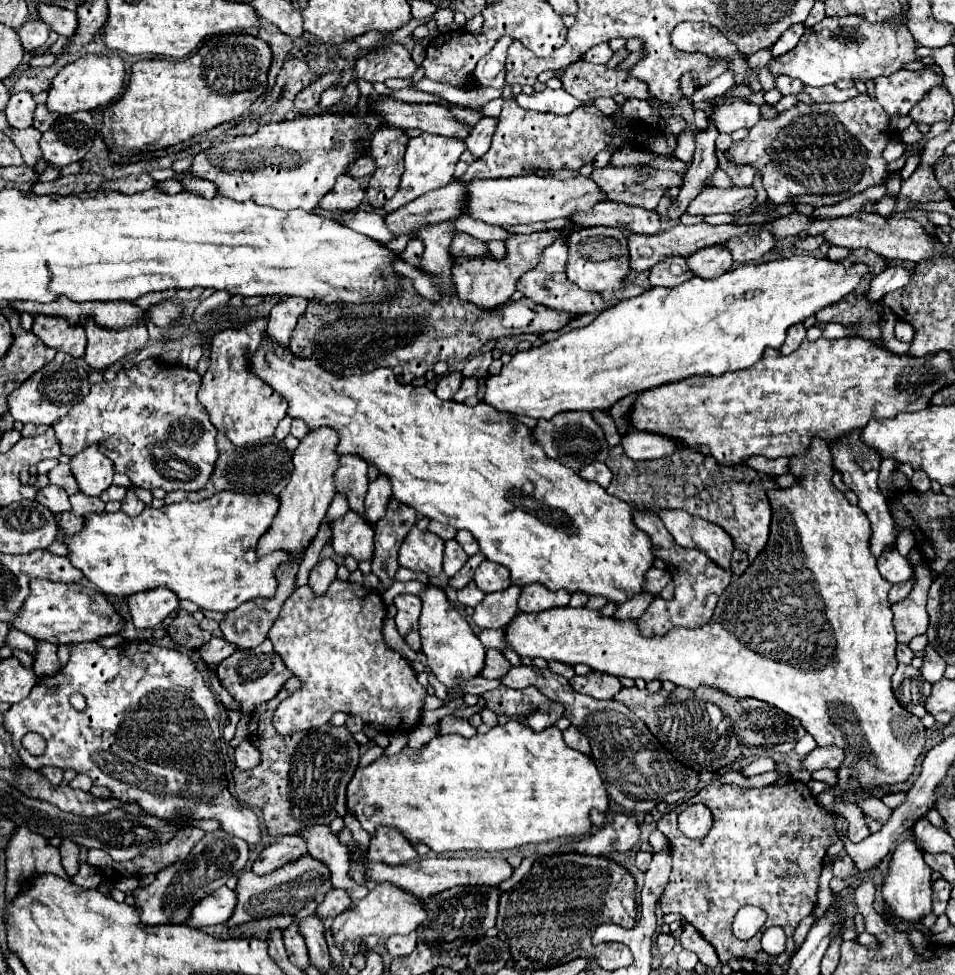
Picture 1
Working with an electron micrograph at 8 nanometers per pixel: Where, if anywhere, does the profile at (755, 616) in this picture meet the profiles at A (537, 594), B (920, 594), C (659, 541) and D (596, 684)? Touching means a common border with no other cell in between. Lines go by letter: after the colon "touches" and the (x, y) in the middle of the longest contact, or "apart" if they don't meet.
A: touches (544, 610)
B: touches (893, 624)
C: touches (682, 626)
D: touches (606, 673)

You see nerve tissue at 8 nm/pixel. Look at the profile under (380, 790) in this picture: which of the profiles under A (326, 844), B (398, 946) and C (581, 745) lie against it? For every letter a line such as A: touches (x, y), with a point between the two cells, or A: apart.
A: apart
B: apart
C: touches (571, 746)

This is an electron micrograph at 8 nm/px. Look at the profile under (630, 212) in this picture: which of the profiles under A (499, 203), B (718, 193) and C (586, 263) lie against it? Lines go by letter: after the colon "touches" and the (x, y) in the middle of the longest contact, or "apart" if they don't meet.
A: touches (588, 210)
B: apart
C: touches (601, 225)

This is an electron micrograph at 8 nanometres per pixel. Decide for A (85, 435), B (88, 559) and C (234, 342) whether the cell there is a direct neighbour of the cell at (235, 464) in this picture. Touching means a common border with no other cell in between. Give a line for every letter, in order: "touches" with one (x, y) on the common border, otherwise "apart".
A: touches (211, 473)
B: touches (223, 491)
C: touches (242, 446)

